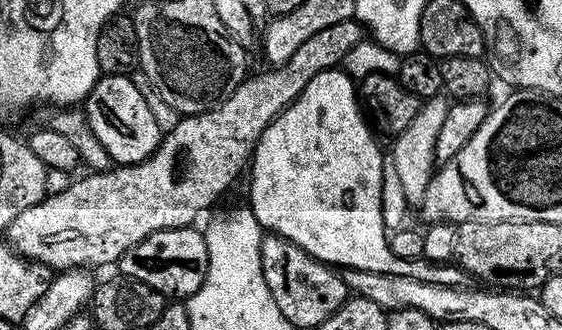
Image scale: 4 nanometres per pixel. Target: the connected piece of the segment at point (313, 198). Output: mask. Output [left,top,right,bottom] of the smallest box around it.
[247,69,467,286]

